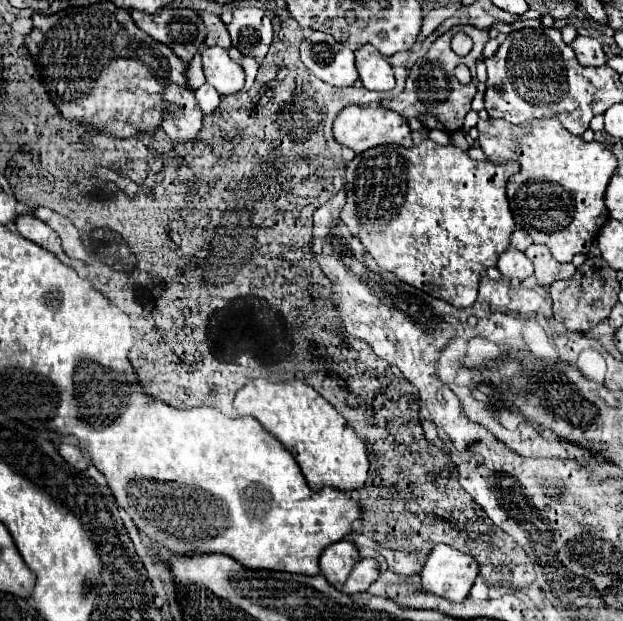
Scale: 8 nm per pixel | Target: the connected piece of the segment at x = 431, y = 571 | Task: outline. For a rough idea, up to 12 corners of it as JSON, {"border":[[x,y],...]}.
{"border":[[437,545],[421,571],[421,587],[461,603],[479,563]]}

